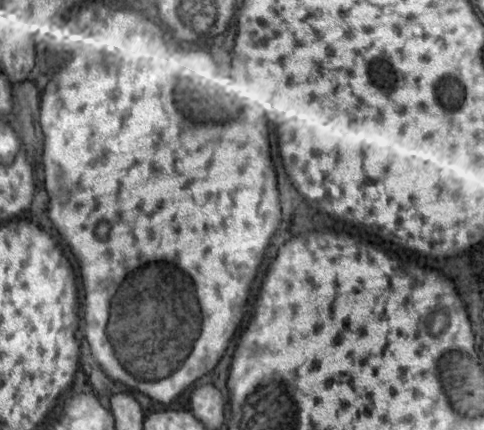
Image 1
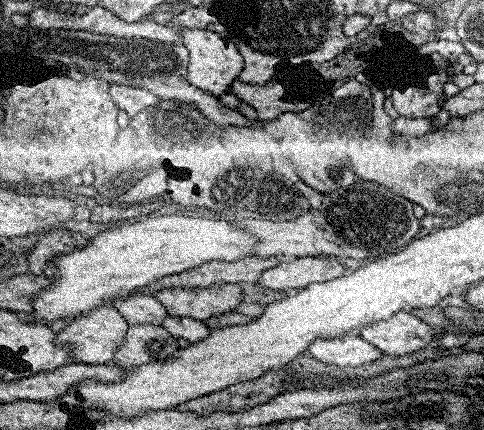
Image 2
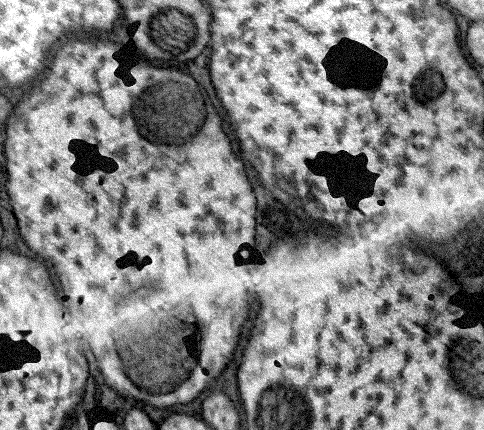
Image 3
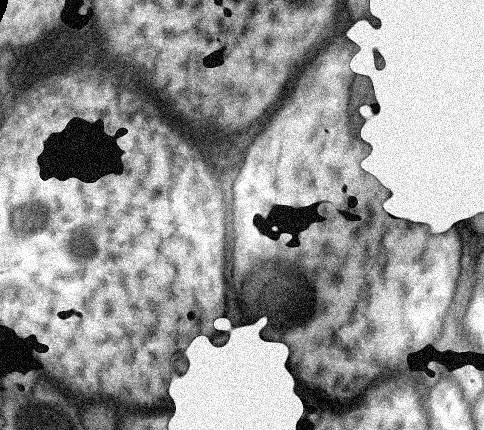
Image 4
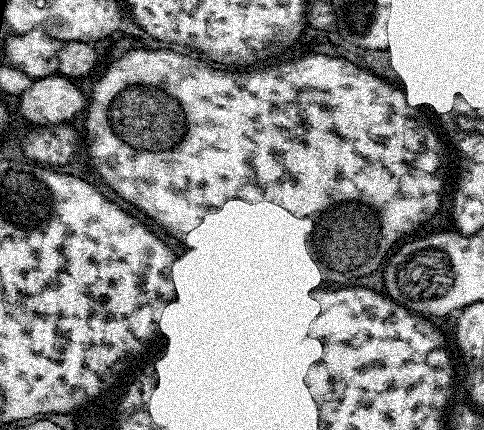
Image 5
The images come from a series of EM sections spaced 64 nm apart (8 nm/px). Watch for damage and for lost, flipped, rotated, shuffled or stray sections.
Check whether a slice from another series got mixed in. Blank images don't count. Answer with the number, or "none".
2

